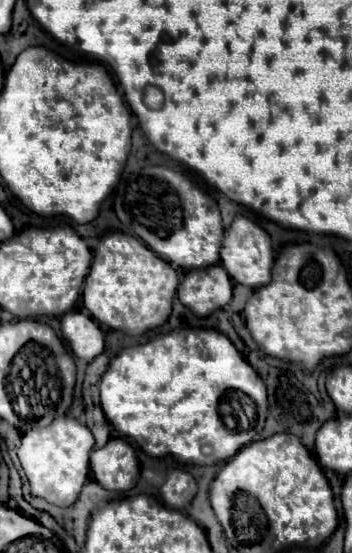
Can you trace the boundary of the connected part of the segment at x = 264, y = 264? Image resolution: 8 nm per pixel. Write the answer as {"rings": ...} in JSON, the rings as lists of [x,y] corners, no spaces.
{"rings":[[[235,216],[231,228],[225,234],[223,248],[221,248],[221,264],[229,272],[229,276],[249,288],[261,288],[271,280],[271,266],[273,266],[273,250],[269,234],[251,222],[245,216]]]}

